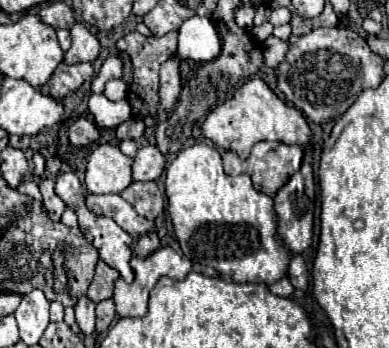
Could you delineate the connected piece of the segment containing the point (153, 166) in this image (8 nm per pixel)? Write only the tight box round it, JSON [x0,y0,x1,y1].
[132,146,166,180]

